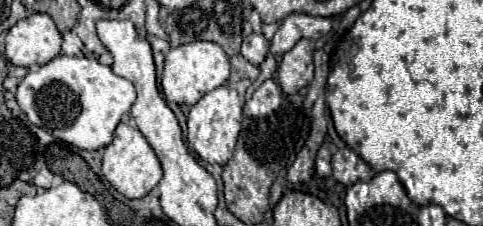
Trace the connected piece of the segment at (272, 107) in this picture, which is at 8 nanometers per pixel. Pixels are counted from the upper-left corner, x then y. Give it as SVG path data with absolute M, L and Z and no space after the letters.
M266 80L260 88L256 88L252 98L246 100L244 116L250 116L250 118L270 116L280 108L280 104L282 104L282 90L274 80Z

